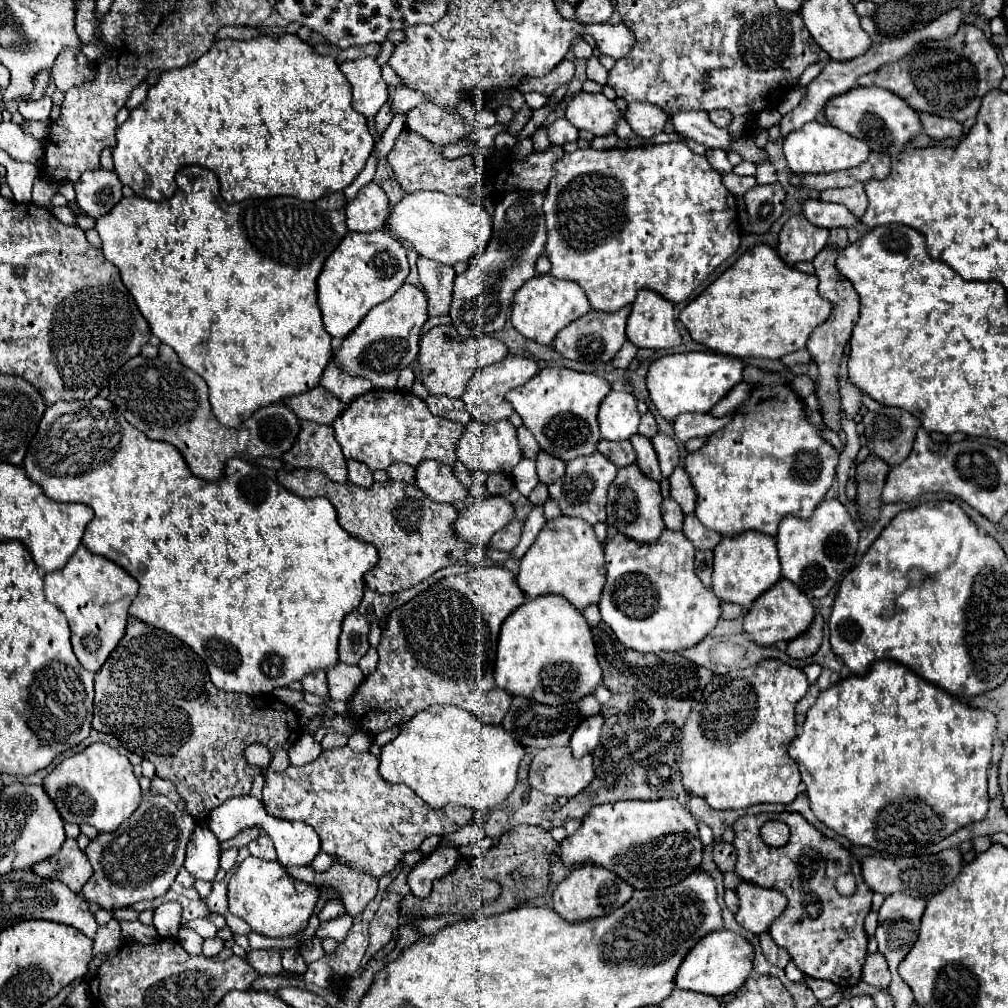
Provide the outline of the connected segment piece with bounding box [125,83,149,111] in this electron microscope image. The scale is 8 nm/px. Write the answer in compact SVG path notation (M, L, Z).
M141 83L141 85L137 85L135 89L133 89L133 93L129 95L129 99L127 99L127 103L125 103L125 107L131 111L131 109L135 109L143 99L145 99L145 95L147 95L147 85L145 83Z

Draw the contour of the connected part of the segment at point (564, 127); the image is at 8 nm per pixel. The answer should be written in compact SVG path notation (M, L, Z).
M557 119L547 127L549 141L553 145L563 145L567 141L577 141L579 139L579 129L575 129L567 119Z

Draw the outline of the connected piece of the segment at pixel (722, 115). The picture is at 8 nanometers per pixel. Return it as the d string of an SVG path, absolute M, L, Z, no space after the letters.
M723 109L711 111L711 113L709 113L709 119L711 119L717 127L721 127L721 129L727 129L727 127L731 125L731 113L729 113L729 111L723 111Z

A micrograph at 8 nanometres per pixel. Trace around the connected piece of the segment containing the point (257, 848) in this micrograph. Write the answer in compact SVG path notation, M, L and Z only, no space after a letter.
M261 835L259 839L251 841L249 845L249 851L253 857L259 857L259 859L267 859L267 861L275 861L277 855L275 855L275 847L271 843L271 839L267 835Z

